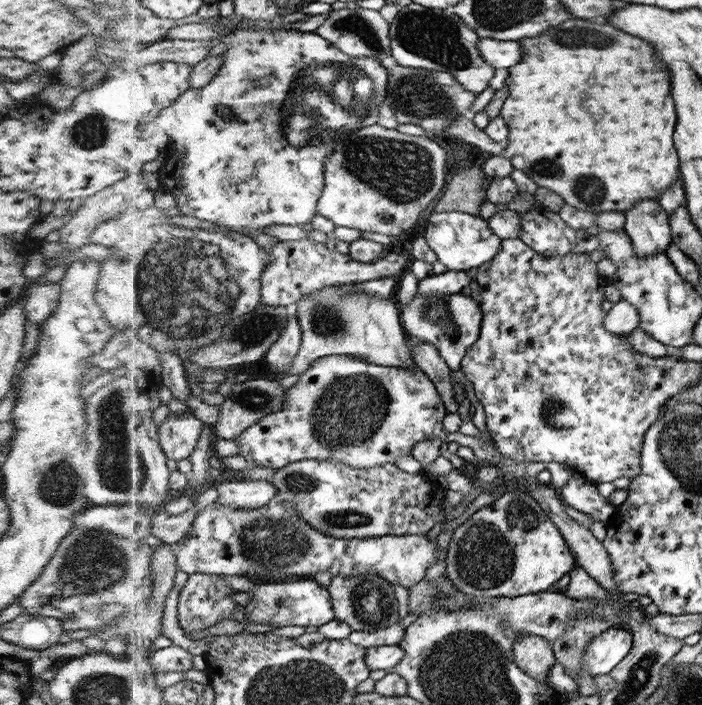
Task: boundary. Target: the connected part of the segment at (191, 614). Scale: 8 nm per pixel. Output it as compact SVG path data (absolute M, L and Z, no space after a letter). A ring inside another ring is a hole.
M204 573L189 575L189 580L179 597L178 617L181 628L187 634L197 634L220 624L226 618L232 619L239 603L236 594L237 590L234 590L228 584L228 580L224 580L221 575Z

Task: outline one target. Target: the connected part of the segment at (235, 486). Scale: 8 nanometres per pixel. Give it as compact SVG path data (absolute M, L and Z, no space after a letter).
M241 480L218 482L218 503L221 507L233 509L259 509L266 506L279 490L268 480Z

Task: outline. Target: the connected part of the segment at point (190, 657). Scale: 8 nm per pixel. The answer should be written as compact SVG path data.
M161 643L151 656L151 663L158 672L184 672L196 665L196 657L186 648L168 643Z

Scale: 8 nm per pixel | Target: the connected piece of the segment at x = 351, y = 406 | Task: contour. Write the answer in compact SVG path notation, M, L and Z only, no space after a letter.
M334 355L331 357L322 358L316 361L311 369L307 373L301 375L300 382L293 386L290 391L288 398L286 400L286 408L282 413L275 413L265 417L256 424L252 426L240 439L238 440L240 448L242 448L242 453L240 456L248 460L254 460L257 462L257 466L272 468L280 470L286 466L290 466L295 462L300 462L303 460L314 459L314 460L330 460L334 459L340 462L345 462L348 466L352 468L376 468L376 466L384 466L387 464L395 464L394 461L398 459L399 456L412 455L412 450L418 442L425 440L435 440L438 439L440 432L442 432L442 420L444 420L444 404L438 396L439 392L436 392L435 383L428 378L428 375L418 366L413 367L389 367L389 366L378 366L376 363L368 362L362 360L352 355Z

